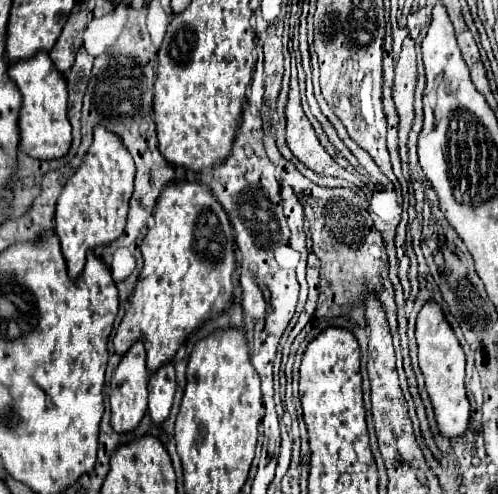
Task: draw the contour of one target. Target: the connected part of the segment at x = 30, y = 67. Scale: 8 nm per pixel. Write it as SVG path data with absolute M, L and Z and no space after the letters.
M38 52L32 58L10 64L8 76L16 82L22 94L22 106L20 106L20 118L18 118L18 126L20 126L18 148L24 154L38 160L62 158L68 152L72 142L70 122L66 118L68 90L66 90L66 80L58 74L48 52Z

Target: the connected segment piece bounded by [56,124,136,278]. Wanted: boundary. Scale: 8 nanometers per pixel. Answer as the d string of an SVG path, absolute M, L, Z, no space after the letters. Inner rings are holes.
M98 124L94 128L94 142L88 154L74 176L66 182L56 206L56 234L68 262L70 278L80 276L88 250L104 246L124 232L128 202L134 190L134 176L134 160L124 148L124 142L120 142L120 136Z

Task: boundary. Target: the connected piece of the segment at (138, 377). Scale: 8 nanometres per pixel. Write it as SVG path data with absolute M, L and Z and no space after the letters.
M138 340L130 346L130 350L122 356L118 368L114 370L112 382L110 382L110 410L112 410L112 428L116 432L130 432L134 430L142 416L146 414L146 400L148 400L148 368L146 368L146 352L144 344Z

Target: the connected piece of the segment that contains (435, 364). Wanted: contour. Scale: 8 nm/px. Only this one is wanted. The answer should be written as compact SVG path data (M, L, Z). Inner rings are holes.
M428 302L416 322L416 340L418 340L418 362L420 370L424 374L426 382L426 392L430 396L434 416L440 428L440 434L454 442L460 436L466 436L468 424L470 424L470 402L466 398L466 388L464 388L464 350L452 332L450 324L446 322L442 310L438 304Z

